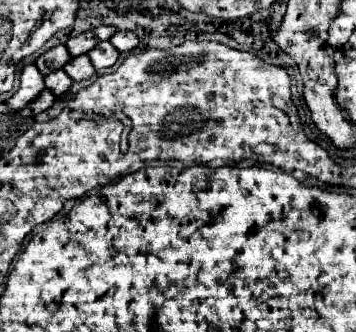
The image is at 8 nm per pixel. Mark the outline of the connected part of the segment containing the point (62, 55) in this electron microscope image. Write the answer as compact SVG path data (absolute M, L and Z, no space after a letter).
M57 45L57 47L49 49L47 53L43 53L43 55L35 61L35 65L37 65L37 69L39 69L43 75L49 75L51 71L63 69L63 65L65 65L69 59L71 59L71 55L69 55L67 47L65 47L65 45Z

